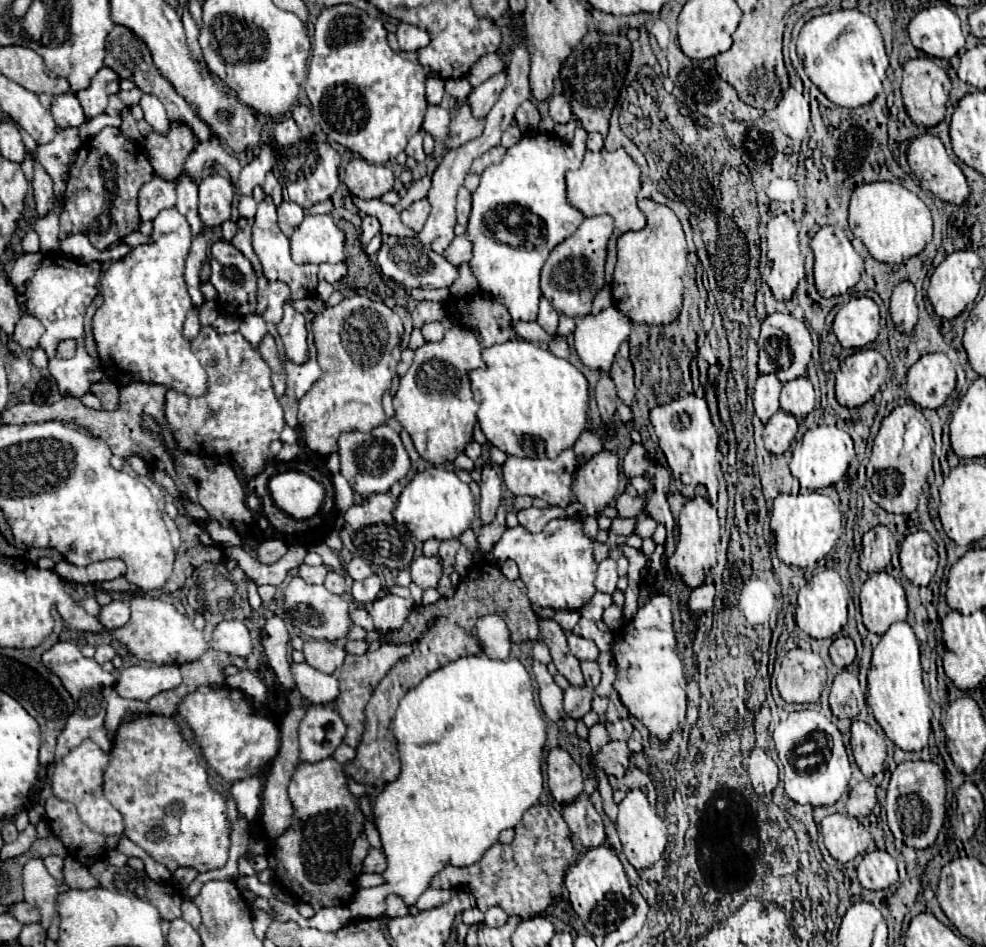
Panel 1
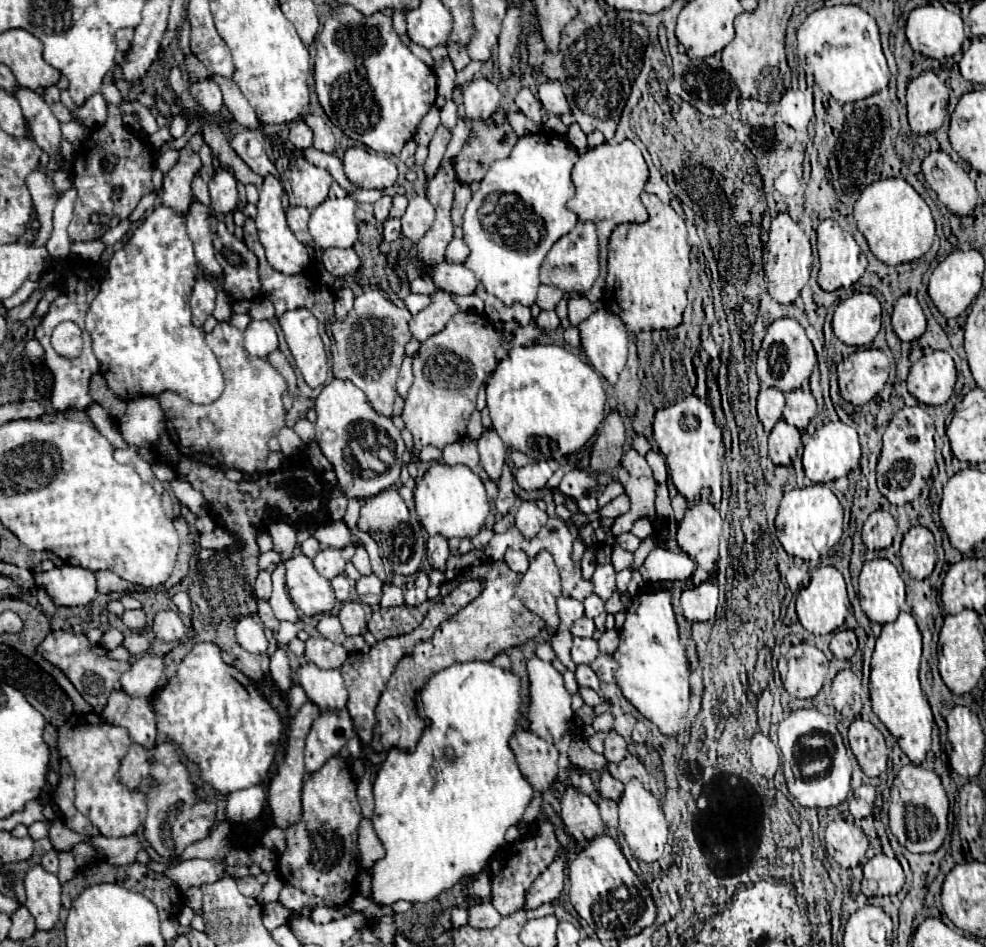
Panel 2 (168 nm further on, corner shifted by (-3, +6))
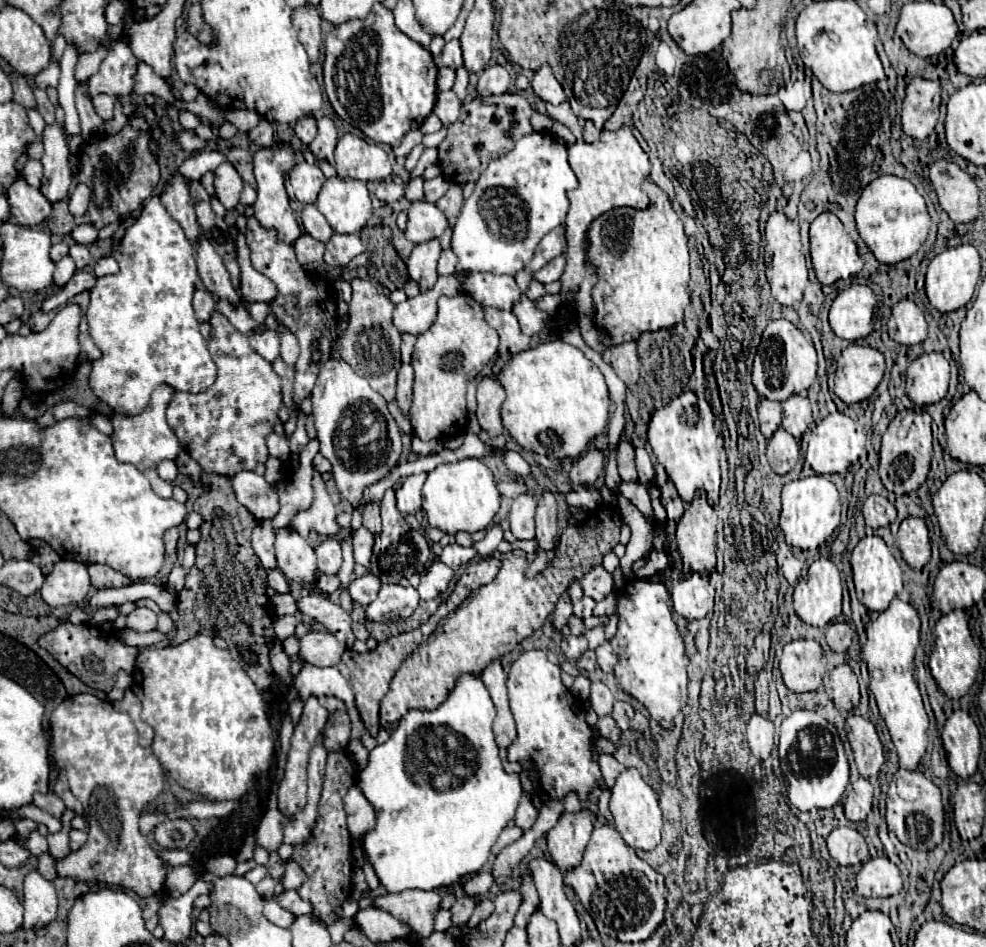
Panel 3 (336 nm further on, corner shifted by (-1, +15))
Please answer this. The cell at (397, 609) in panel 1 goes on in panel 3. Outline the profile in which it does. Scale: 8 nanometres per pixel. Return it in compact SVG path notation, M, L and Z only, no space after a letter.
M367 503L363 507L363 525L373 531L379 533L381 531L381 517L379 517L379 503Z

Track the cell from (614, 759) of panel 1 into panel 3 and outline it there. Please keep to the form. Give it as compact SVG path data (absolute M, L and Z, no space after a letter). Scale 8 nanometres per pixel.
M611 715L599 717L599 721L597 721L595 729L597 729L597 733L599 733L601 737L605 737L605 739L609 739L609 741L613 741L613 743L617 743L617 741L619 741L621 729L617 727L617 723L615 723L615 719L613 719Z

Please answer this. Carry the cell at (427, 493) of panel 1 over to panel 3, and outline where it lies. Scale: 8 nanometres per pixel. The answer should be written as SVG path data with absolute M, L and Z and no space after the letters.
M463 459L459 463L439 465L429 473L423 485L423 511L431 527L441 529L443 533L475 533L487 529L493 517L499 511L501 493L491 469L479 459Z

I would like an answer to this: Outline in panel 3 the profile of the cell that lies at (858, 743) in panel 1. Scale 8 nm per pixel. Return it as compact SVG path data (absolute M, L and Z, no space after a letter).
M849 715L845 721L845 731L855 755L859 775L865 779L875 777L885 763L885 751L877 729L861 715Z

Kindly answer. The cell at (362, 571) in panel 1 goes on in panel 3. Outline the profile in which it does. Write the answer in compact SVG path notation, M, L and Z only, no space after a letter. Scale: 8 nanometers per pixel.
M359 527L351 533L351 545L353 545L353 557L355 557L355 563L361 563L361 565L369 565L369 559L371 559L371 549L373 549L373 541L375 541L375 535L369 533L369 529L365 527Z

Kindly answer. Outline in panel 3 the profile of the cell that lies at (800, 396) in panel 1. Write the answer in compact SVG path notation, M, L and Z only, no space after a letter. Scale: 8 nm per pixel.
M793 395L783 403L783 429L795 439L801 439L801 435L809 429L811 421L811 403L807 397Z

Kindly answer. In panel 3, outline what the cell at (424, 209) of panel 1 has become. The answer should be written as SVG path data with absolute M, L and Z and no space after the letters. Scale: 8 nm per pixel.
M427 201L411 203L409 207L409 223L407 223L407 239L413 243L425 243L429 239L441 237L443 231L449 227L449 221L437 205Z

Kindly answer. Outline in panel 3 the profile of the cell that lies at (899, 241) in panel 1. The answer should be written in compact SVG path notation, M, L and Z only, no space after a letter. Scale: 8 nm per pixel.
M895 175L877 177L873 183L865 187L865 191L857 201L855 221L859 237L867 243L875 259L887 265L895 265L915 255L925 243L931 227L931 217L927 213L925 199L917 193L911 181Z

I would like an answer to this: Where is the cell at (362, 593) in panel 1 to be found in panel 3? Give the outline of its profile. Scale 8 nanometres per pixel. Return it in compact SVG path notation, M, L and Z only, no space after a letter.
M367 573L367 575L357 577L355 581L351 581L347 591L349 591L349 595L353 597L355 603L365 607L365 605L369 605L377 597L379 587L381 587L381 581L377 577L373 577L371 573Z

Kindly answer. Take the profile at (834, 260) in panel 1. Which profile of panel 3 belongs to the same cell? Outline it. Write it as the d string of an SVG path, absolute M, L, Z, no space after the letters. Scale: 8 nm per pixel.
M821 213L811 223L809 243L811 243L811 263L821 285L833 285L837 279L849 279L863 269L863 259L857 253L855 241L849 237L843 223L833 213Z

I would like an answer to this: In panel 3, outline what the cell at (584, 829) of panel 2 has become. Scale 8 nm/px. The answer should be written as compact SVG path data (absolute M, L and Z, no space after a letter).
M563 813L557 825L547 833L547 847L553 863L561 871L575 869L581 863L583 851L593 831L593 813Z

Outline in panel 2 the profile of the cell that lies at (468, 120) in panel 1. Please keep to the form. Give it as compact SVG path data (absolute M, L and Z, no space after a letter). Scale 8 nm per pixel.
M485 78L469 82L469 86L463 90L463 106L465 106L465 118L469 122L489 120L491 114L499 108L501 94L495 84L491 84Z

